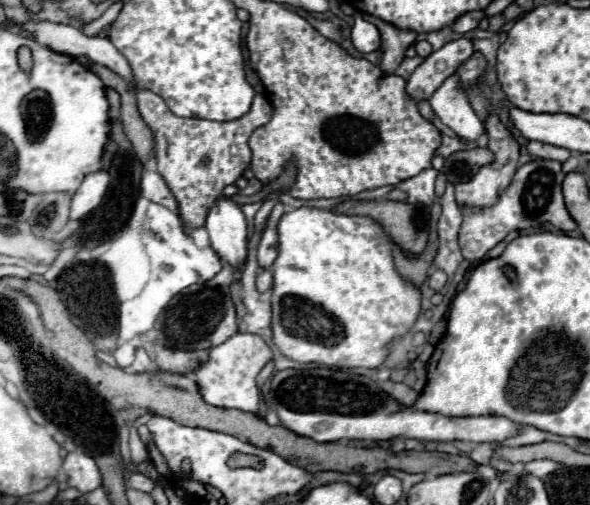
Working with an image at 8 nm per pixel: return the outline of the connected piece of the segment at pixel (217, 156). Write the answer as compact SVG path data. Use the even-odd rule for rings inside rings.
M147 89L137 91L137 105L141 117L151 127L157 141L159 175L165 179L167 187L179 203L183 229L191 233L193 229L205 225L207 209L221 197L223 189L227 185L235 185L235 181L249 167L249 135L271 119L273 107L265 95L255 95L249 113L233 121L205 121L197 117L181 119L169 111L169 107L159 95Z

